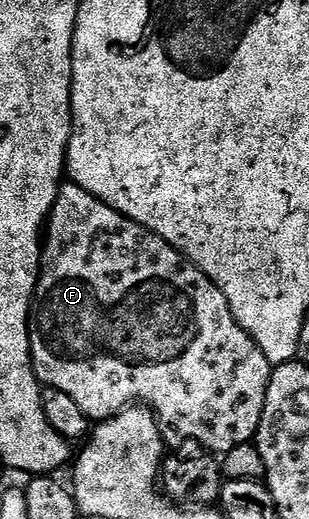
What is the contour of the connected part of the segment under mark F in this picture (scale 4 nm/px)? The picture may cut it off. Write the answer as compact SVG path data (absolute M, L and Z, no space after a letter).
M71 183L61 184L52 213L48 217L46 232L42 237L42 256L40 277L36 280L36 294L32 296L32 312L28 315L28 334L32 344L32 360L36 366L37 378L45 386L66 391L89 419L111 417L113 413L129 406L138 397L147 403L160 422L160 431L165 442L197 441L205 450L223 455L236 445L251 442L256 436L262 411L266 403L268 379L273 366L267 355L260 350L256 340L234 319L226 295L218 288L204 271L193 261L189 261L180 250L175 249L166 239L145 225L123 217L118 210L102 203L90 191Z

